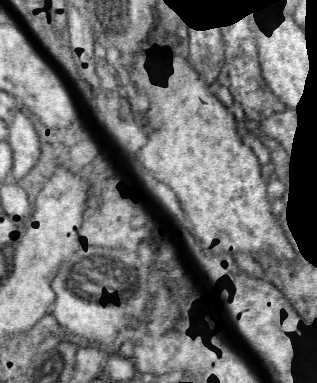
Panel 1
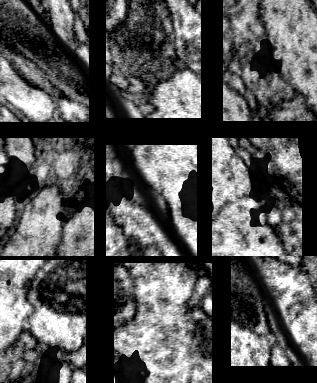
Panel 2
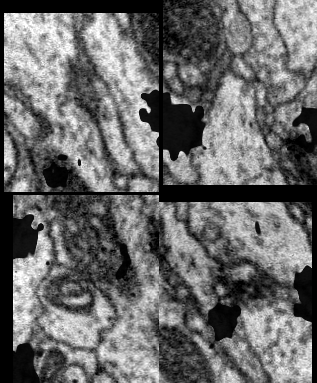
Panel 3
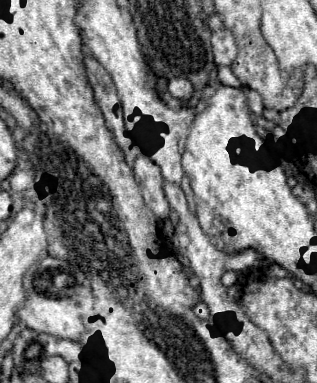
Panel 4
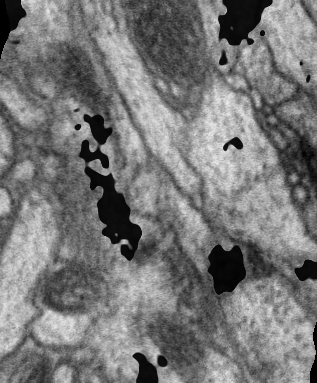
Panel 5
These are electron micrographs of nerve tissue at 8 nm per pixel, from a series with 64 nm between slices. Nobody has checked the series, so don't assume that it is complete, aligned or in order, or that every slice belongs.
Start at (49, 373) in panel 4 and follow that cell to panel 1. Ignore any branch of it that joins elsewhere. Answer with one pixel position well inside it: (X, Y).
(90, 365)

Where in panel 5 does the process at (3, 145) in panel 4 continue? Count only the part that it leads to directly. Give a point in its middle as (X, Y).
(0, 140)

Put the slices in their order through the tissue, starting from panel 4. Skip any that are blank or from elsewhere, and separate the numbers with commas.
4, 3, 5, 2, 1

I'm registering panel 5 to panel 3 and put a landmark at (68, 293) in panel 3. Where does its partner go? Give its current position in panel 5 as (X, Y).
(60, 290)

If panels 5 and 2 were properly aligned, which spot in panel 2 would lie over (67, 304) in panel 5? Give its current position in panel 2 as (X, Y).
(60, 302)

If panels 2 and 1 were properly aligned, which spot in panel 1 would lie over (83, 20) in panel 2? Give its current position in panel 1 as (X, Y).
(101, 21)

